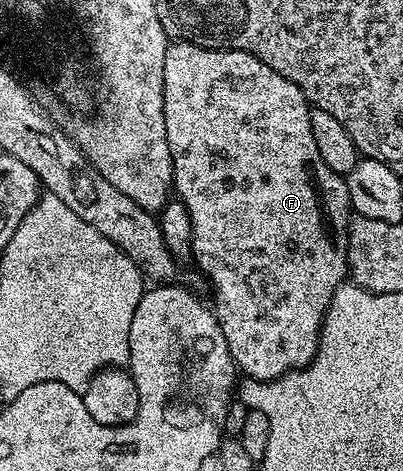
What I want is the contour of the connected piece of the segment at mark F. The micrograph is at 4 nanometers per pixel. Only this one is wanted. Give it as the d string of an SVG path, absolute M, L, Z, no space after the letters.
M186 42L168 43L165 50L165 82L163 83L165 98L165 134L169 142L169 154L173 162L174 195L183 203L189 212L191 223L191 255L193 264L203 271L207 284L211 287L211 296L215 299L213 311L221 334L225 334L225 343L229 346L229 354L233 358L236 369L249 380L275 380L296 368L304 368L315 357L319 345L319 331L323 325L325 314L331 305L333 294L340 284L348 279L347 271L347 227L353 219L353 209L347 181L336 174L332 168L325 166L325 158L321 158L321 150L317 150L317 142L313 139L311 126L311 110L305 94L289 78L277 74L265 62L261 62L253 54L242 52L236 48L199 48L196 44Z

